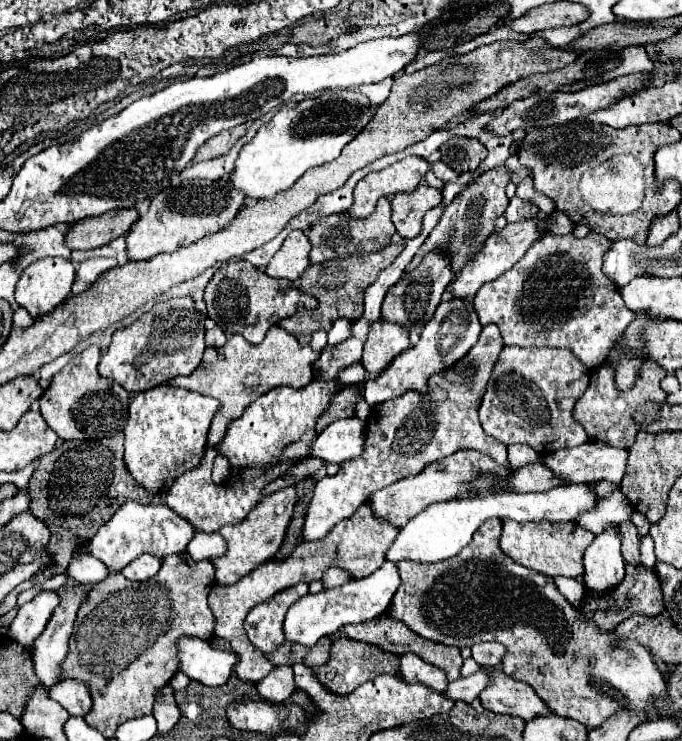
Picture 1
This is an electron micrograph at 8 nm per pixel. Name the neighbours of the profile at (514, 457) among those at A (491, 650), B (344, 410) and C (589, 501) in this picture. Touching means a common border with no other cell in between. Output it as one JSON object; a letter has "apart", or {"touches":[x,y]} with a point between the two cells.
{"A":"apart","B":"apart","C":"apart"}

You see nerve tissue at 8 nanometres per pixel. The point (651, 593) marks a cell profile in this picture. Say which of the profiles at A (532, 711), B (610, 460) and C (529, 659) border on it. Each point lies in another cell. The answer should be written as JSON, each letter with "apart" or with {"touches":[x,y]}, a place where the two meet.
{"A":"apart","B":"apart","C":{"touches":[594,623]}}

